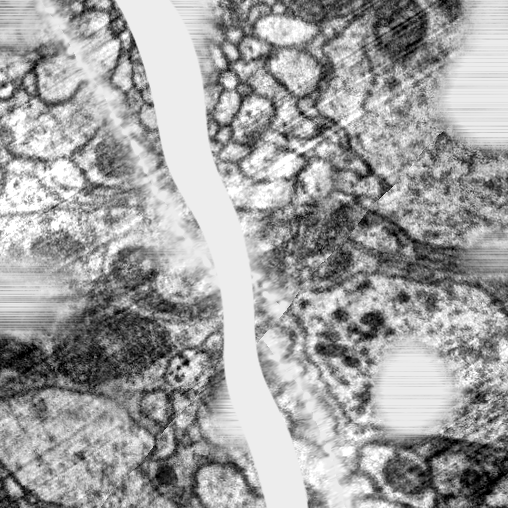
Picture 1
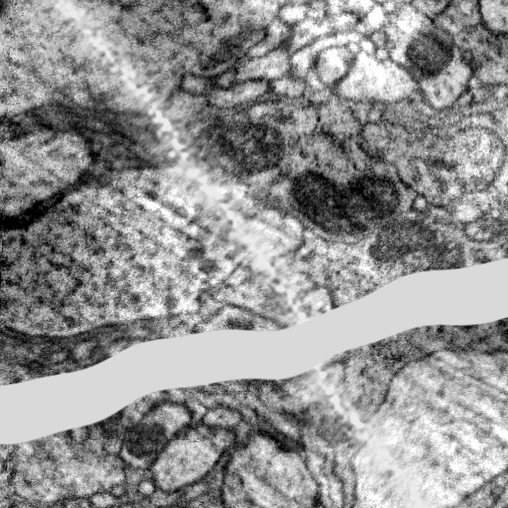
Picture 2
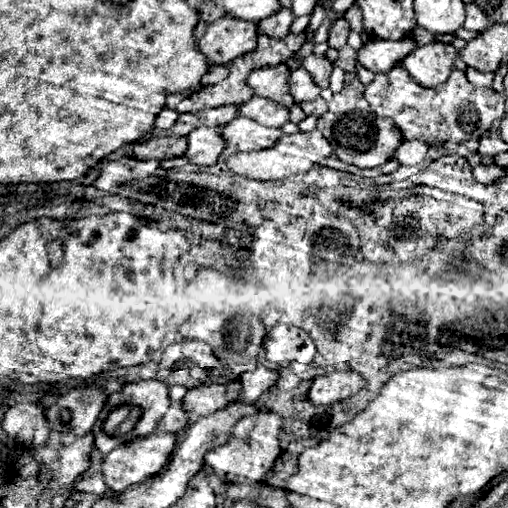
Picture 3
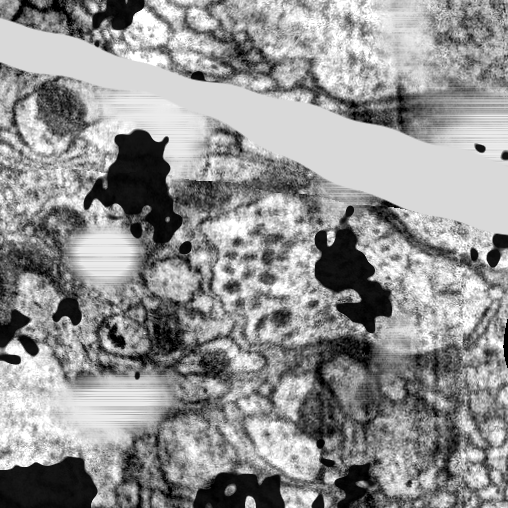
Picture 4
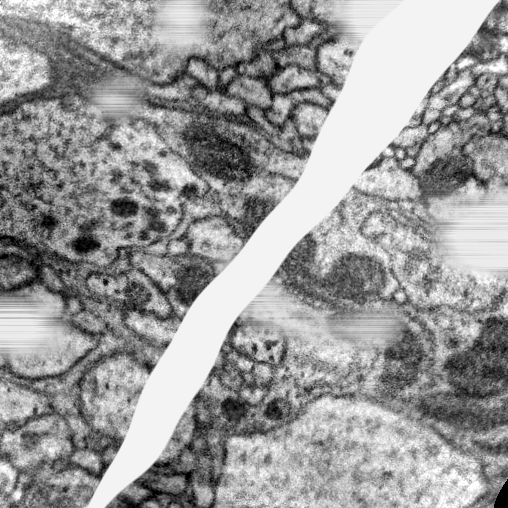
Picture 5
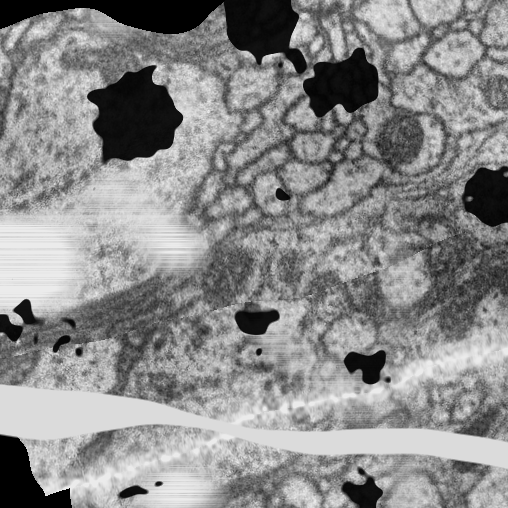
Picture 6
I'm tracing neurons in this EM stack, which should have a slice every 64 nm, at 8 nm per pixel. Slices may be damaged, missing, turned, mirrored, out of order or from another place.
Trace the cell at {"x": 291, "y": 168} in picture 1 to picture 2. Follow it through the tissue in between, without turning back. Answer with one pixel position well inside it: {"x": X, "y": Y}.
{"x": 332, "y": 66}

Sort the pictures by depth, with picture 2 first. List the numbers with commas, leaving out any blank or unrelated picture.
2, 5, 4, 6, 3, 1

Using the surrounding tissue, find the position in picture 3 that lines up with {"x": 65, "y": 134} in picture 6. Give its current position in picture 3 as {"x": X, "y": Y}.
{"x": 45, "y": 9}

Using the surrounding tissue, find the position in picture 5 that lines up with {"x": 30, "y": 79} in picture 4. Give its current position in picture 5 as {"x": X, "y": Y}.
{"x": 482, "y": 162}

